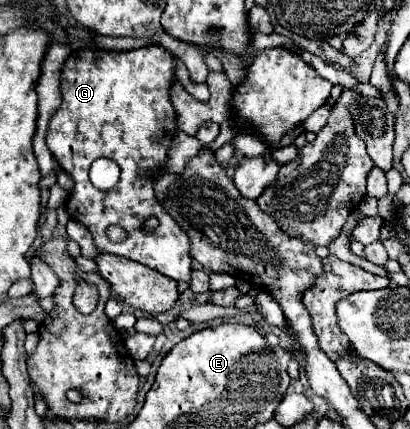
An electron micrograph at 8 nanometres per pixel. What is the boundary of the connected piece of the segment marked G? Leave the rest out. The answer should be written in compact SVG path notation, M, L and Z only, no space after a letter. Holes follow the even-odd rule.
M144 46L138 50L128 50L128 52L104 52L104 50L88 50L80 48L74 56L68 56L62 68L62 104L60 110L54 112L50 118L48 130L46 130L46 144L56 162L64 172L68 172L74 180L76 186L68 198L68 214L82 222L98 248L98 252L108 252L116 256L124 256L128 260L140 262L172 280L184 280L190 282L190 272L192 272L192 258L190 258L190 240L188 236L180 230L180 226L164 212L160 202L154 196L154 176L158 168L164 164L172 136L176 132L176 114L170 104L170 84L174 82L174 56L168 52L164 46ZM98 158L110 158L120 166L120 180L118 180L118 192L106 192L98 190L90 178L88 170L90 164ZM156 216L160 220L158 228L154 232L144 230L144 222L148 218ZM110 224L118 224L126 230L126 240L124 242L112 242L106 236L106 228Z

